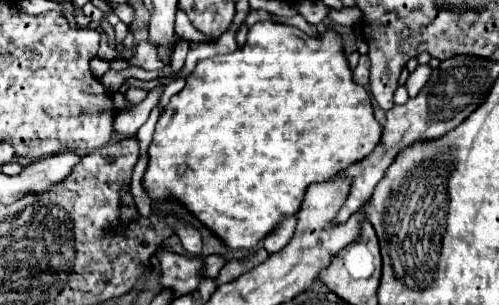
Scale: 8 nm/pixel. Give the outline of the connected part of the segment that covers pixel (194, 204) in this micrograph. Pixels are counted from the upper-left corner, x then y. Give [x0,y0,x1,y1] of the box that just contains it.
[142,20,382,250]

